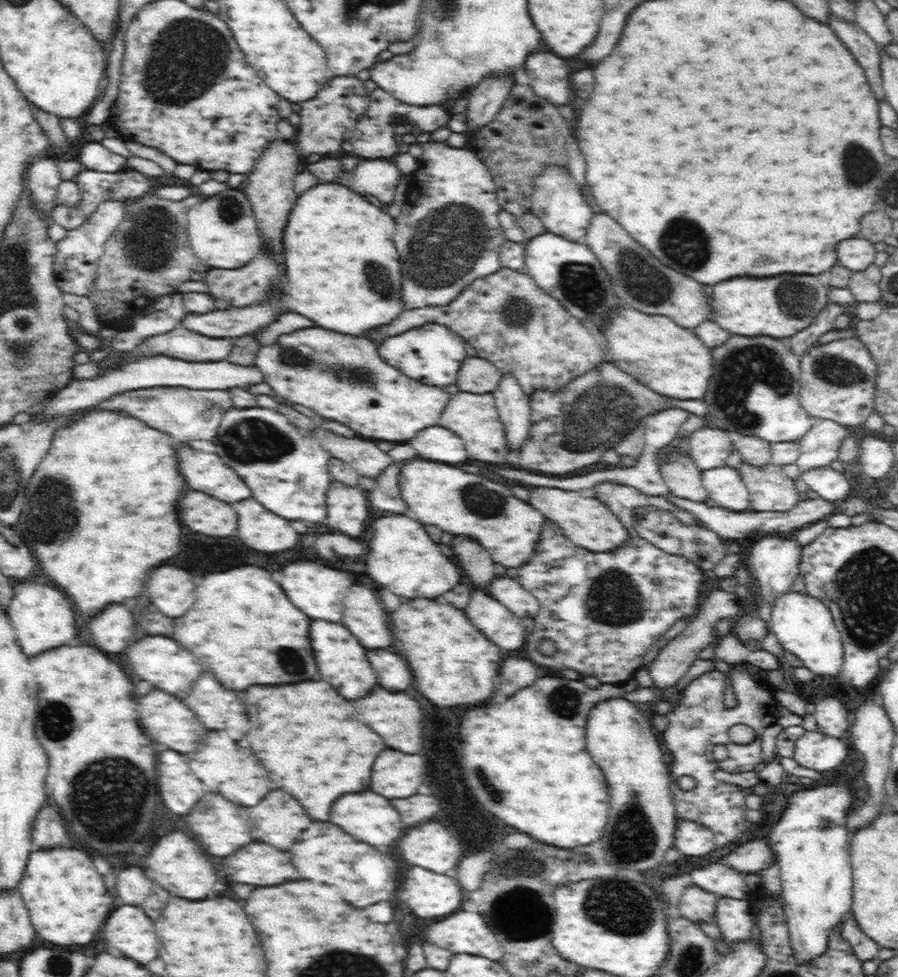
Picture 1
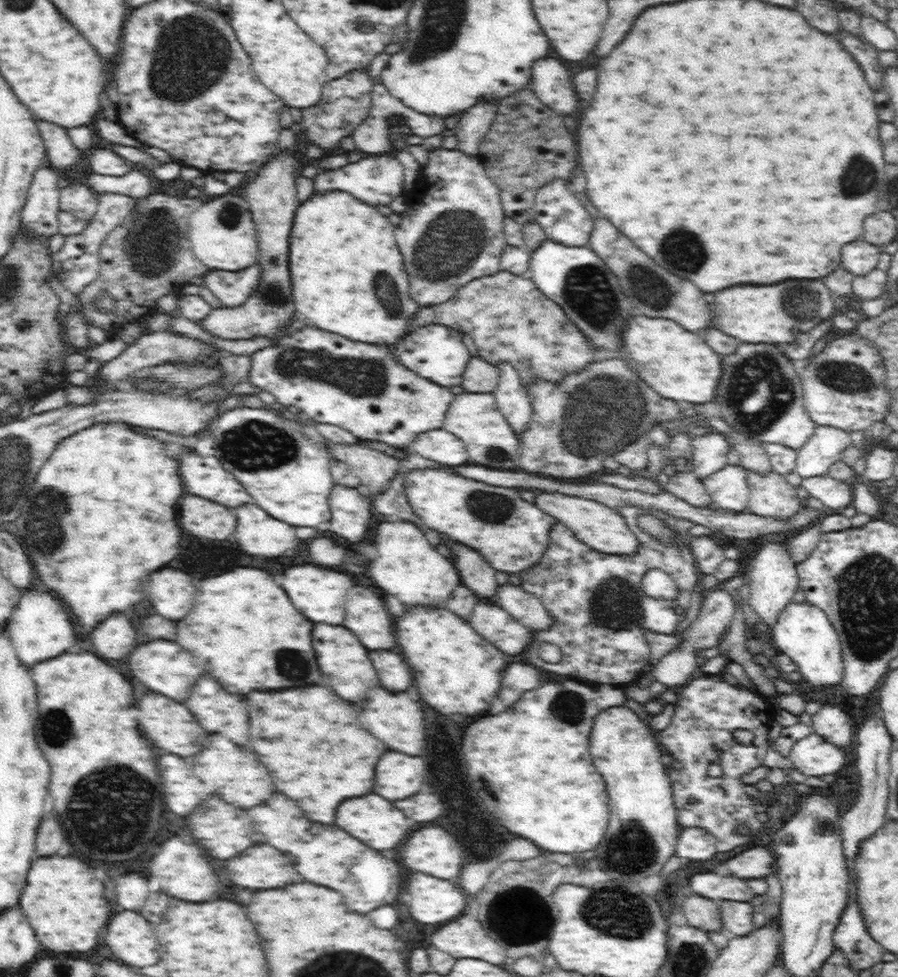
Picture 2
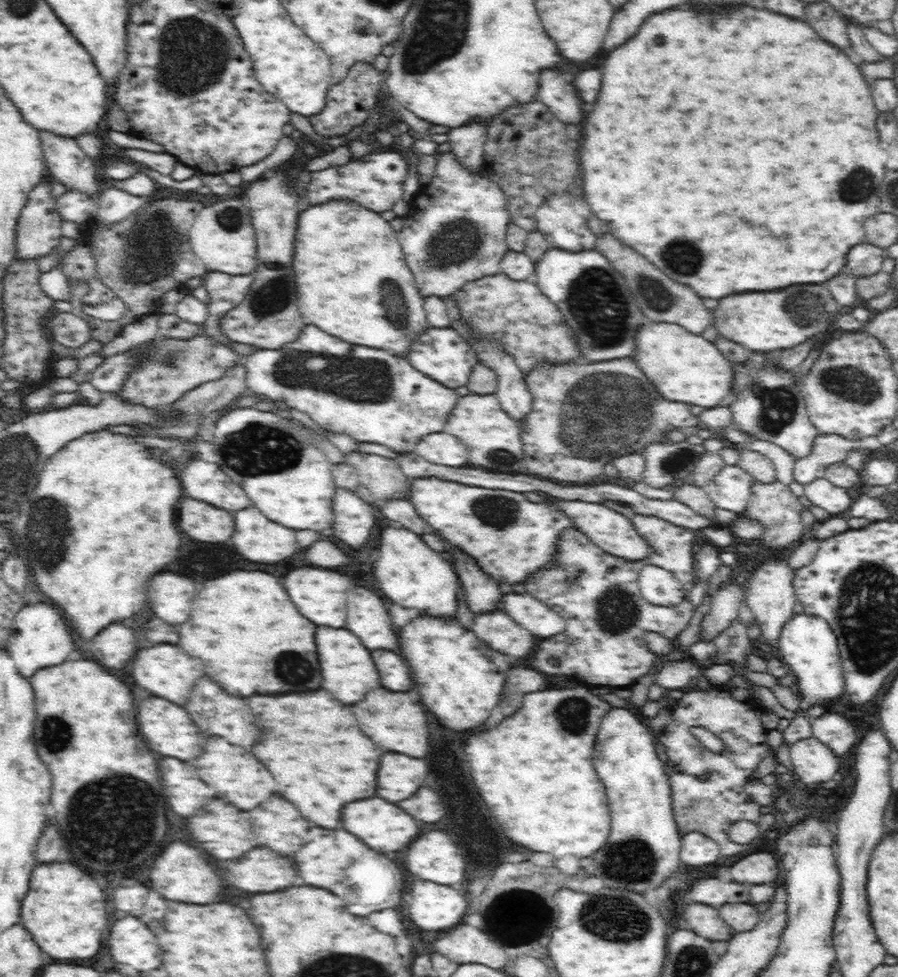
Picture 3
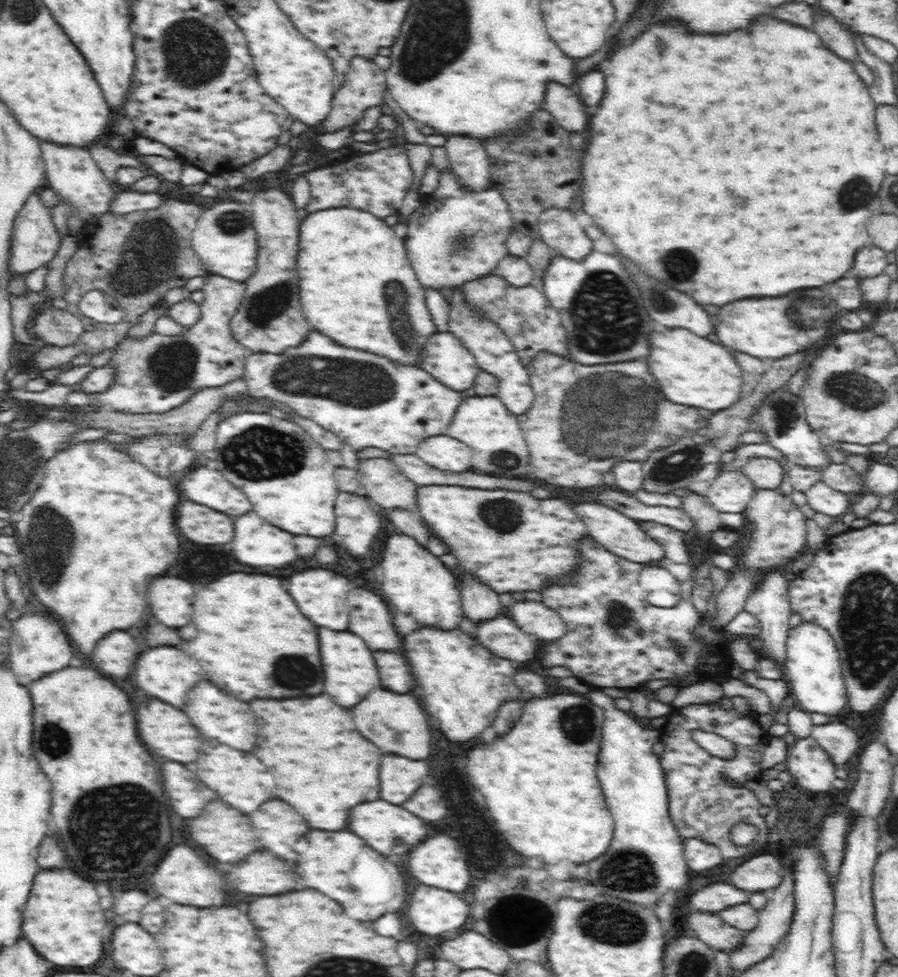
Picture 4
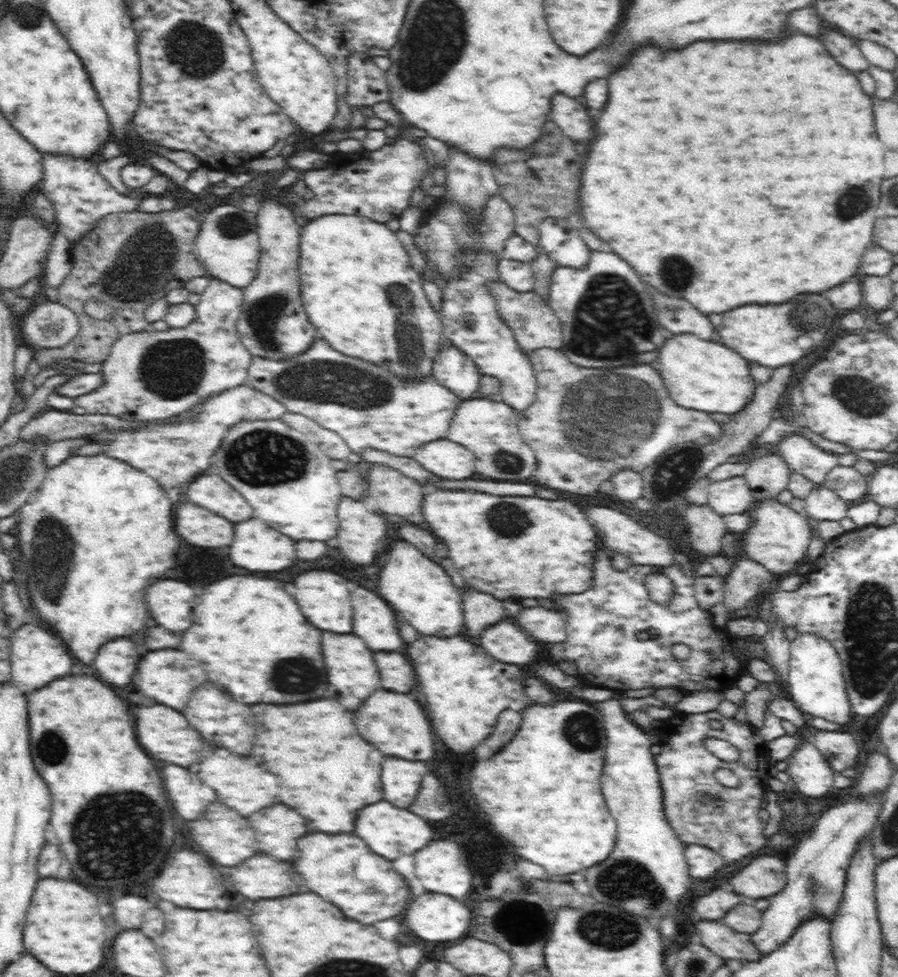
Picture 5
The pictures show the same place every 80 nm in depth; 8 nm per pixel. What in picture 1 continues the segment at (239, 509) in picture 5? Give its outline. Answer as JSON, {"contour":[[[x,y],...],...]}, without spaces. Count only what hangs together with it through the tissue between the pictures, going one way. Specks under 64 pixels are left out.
{"contour":[[[180,448],[178,450],[178,468],[184,476],[188,488],[206,492],[224,502],[238,502],[250,498],[248,486],[236,476],[232,468],[220,456],[200,452],[194,448]]]}

